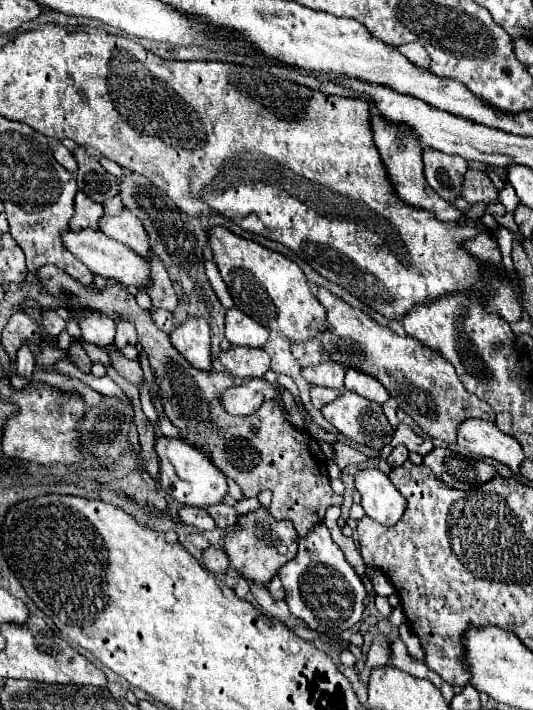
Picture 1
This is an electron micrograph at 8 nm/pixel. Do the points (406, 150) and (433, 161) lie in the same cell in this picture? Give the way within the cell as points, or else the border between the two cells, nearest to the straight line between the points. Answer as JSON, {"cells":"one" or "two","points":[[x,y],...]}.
{"cells":"two","points":[[423,147],[422,158],[424,163],[424,176],[426,177],[426,182],[430,185],[430,188],[433,188],[444,200],[453,203]]}

